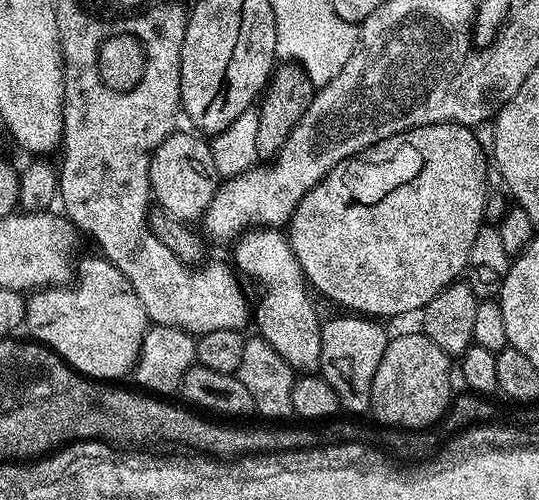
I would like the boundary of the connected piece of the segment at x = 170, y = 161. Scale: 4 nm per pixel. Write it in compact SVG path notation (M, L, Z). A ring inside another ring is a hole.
M174 132L152 153L150 160L150 188L155 205L185 224L203 219L210 200L214 200L218 175L211 145L199 133Z

